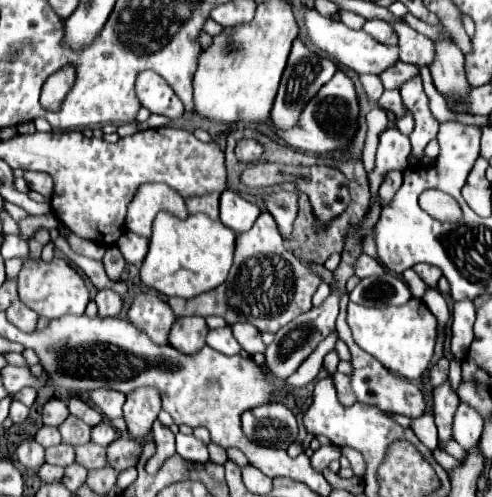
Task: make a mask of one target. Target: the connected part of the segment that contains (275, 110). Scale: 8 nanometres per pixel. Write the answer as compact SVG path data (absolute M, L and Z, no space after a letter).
M300 39L294 41L292 45L292 51L290 51L290 57L288 57L288 63L286 63L286 69L284 69L284 75L282 75L282 81L280 81L280 89L278 89L278 95L274 99L274 107L272 107L272 121L276 125L280 125L282 129L288 129L292 125L296 125L298 121L298 111L318 93L318 89L336 73L336 65L330 61L330 59L322 59L318 57L316 53L312 53Z

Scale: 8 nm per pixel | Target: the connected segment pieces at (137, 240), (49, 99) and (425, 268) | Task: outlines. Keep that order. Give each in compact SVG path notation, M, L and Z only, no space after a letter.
M122 233L122 237L116 241L118 249L122 251L124 259L132 265L140 265L148 253L148 239L140 237L136 233Z
M62 67L54 75L48 77L48 81L42 87L42 97L40 103L46 109L58 109L70 87L74 85L74 67Z
M418 263L418 265L414 265L412 269L414 269L414 271L416 271L424 281L426 281L428 287L436 289L438 279L442 277L442 271L440 271L440 269L436 269L434 265L428 265L428 263Z

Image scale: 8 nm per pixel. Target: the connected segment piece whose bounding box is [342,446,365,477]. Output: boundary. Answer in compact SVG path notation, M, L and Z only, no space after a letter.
M347 446L342 447L342 456L346 457L351 464L355 476L362 477L365 473L365 461L360 452Z

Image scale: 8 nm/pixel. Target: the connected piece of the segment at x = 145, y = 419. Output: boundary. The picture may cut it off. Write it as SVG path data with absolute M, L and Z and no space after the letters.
M134 389L126 393L124 403L124 419L128 423L128 433L134 439L146 437L152 431L152 423L158 417L160 405L160 393L156 389Z

